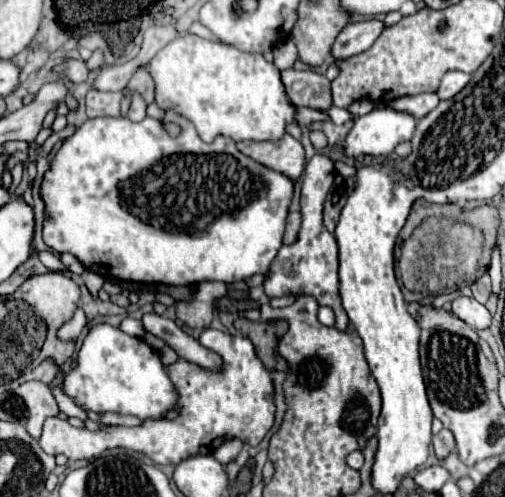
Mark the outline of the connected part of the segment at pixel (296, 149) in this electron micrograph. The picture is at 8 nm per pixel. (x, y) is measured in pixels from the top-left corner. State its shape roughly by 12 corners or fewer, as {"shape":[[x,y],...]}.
{"shape":[[240,141],[244,155],[294,181],[304,171],[304,147],[280,141]]}

